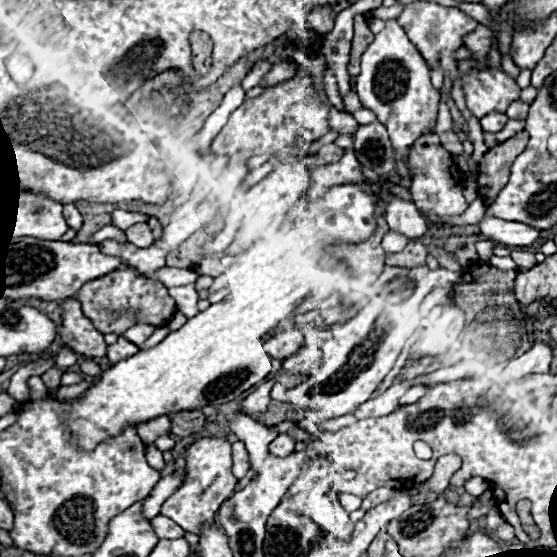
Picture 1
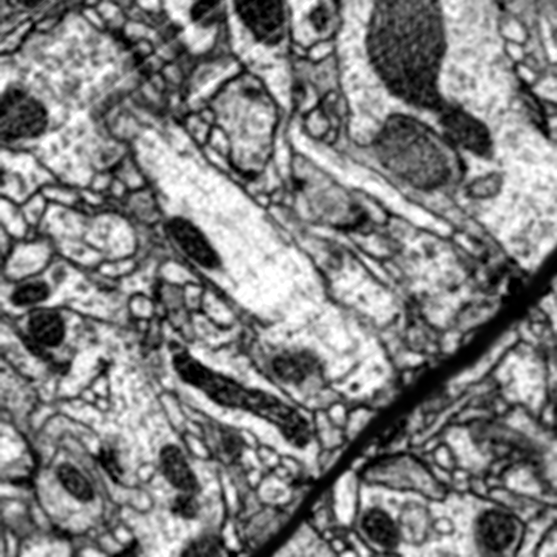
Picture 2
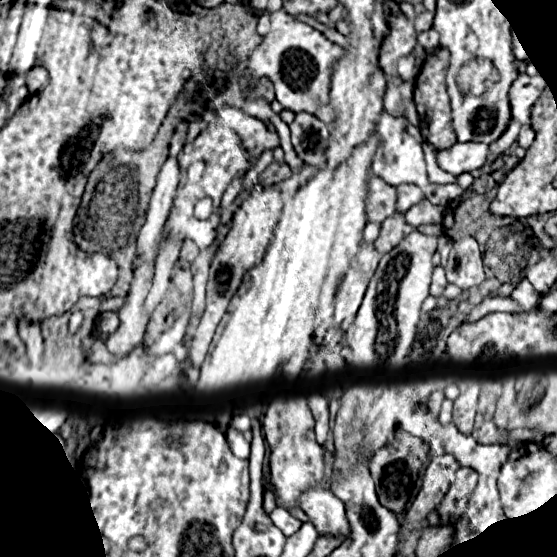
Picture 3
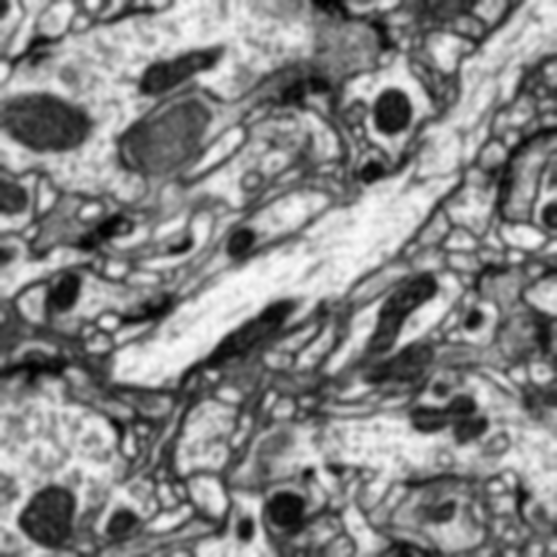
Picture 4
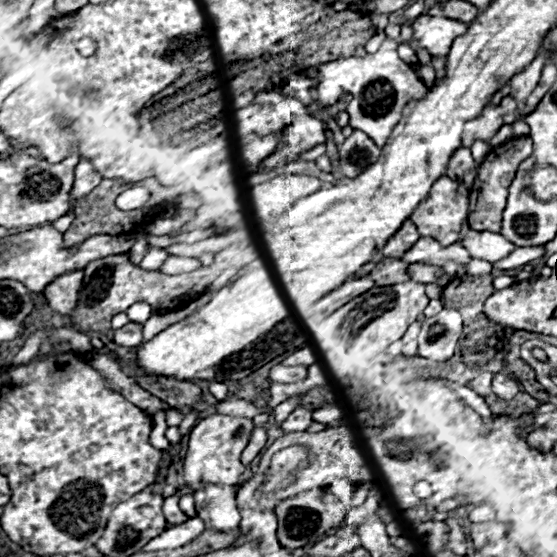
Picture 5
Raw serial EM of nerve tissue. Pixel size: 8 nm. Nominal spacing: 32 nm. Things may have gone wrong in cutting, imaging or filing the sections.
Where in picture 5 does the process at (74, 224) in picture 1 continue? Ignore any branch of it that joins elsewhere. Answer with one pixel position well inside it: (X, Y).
(87, 180)

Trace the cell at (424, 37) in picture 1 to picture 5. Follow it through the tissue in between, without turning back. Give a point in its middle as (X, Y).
(435, 34)

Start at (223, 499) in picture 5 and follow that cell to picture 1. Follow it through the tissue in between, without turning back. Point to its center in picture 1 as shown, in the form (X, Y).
(214, 550)

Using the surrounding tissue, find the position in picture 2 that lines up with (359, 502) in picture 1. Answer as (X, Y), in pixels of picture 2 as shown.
(102, 395)

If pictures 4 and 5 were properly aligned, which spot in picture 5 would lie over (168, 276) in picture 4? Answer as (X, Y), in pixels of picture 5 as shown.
(208, 263)

